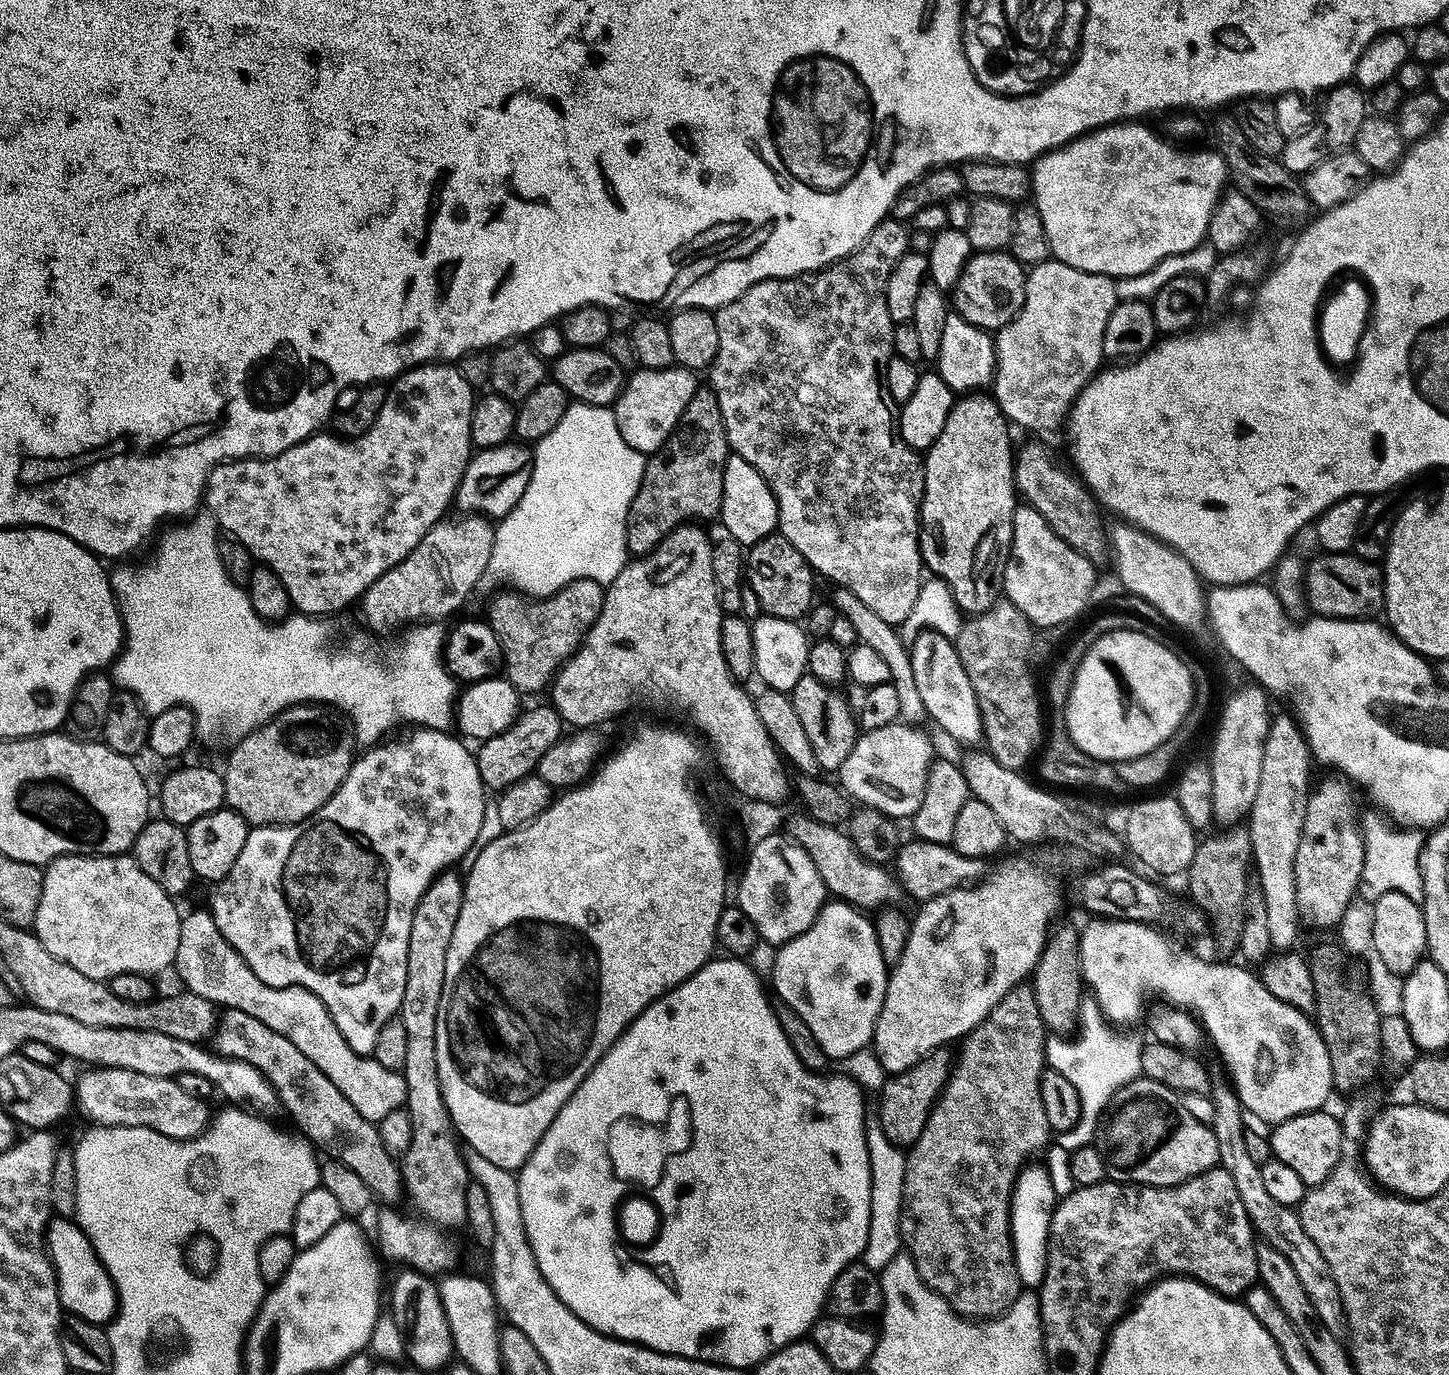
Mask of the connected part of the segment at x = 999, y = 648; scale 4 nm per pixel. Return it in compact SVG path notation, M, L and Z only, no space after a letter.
M1006 598L1001 599L988 612L971 617L965 623L961 636L954 643L956 653L962 658L962 666L974 686L974 694L980 703L980 713L984 715L984 740L987 751L1007 770L1023 773L1024 767L1037 759L1046 740L1044 732L1044 712L1040 709L1040 692L1032 677L1032 647L1036 644L1037 629L1028 621L1026 614L1018 610Z

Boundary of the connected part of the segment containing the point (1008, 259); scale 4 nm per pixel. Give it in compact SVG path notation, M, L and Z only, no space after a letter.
M1011 251L976 252L968 259L961 277L950 293L955 315L978 326L989 334L1000 333L1018 318L1026 302L1029 273L1019 264Z

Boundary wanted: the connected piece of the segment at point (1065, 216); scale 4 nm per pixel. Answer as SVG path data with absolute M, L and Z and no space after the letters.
M1125 122L1123 124L1111 124L1109 128L1099 128L1097 132L1090 132L1086 136L1080 136L1074 142L1070 142L1064 148L1057 148L1055 152L1048 152L1035 161L1031 169L1032 196L1036 205L1035 211L1042 218L1042 226L1046 226L1046 238L1050 238L1052 255L1057 261L1066 266L1074 267L1078 271L1086 271L1091 275L1104 275L1113 278L1120 276L1144 276L1147 277L1158 267L1162 261L1171 256L1184 256L1187 252L1201 247L1208 239L1212 211L1215 210L1218 197L1221 195L1220 187L1229 183L1230 175L1228 163L1224 161L1219 151L1212 152L1183 152L1175 148L1175 143L1167 144L1159 140L1144 122Z

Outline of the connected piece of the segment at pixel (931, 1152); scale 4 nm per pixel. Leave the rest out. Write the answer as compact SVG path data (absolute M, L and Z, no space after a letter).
M1032 986L1015 988L998 1006L982 1021L979 1028L964 1037L958 1048L958 1059L955 1061L952 1077L948 1079L944 1093L936 1104L936 1109L930 1114L930 1122L918 1138L918 1142L912 1145L907 1153L908 1168L905 1170L904 1208L901 1210L901 1238L907 1255L916 1263L918 1274L923 1280L949 1304L960 1316L967 1316L969 1320L987 1322L998 1320L1004 1316L1018 1302L1022 1295L1022 1285L1018 1278L1018 1266L1016 1255L1012 1245L1012 1192L1016 1189L1016 1179L1024 1171L1028 1160L1035 1152L1043 1153L1049 1147L1054 1133L1047 1121L1046 1106L1043 1104L1043 1094L1040 1092L1041 1080L1046 1071L1048 1059L1048 1041L1050 1031L1044 1024L1042 1012L1039 1010L1038 998Z

